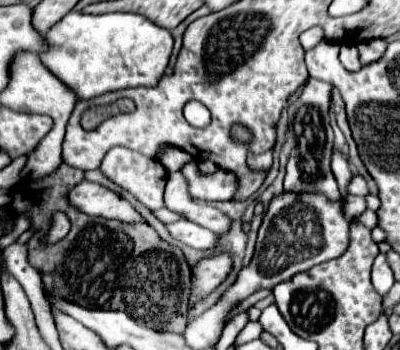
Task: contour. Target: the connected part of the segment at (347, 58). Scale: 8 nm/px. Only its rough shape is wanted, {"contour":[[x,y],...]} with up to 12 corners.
{"contour":[[342,44],[339,60],[346,70],[358,70],[360,54],[356,46]]}

